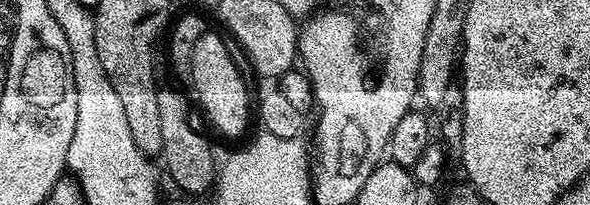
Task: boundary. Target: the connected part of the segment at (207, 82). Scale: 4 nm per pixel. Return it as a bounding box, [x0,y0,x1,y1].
[191,32,251,138]

